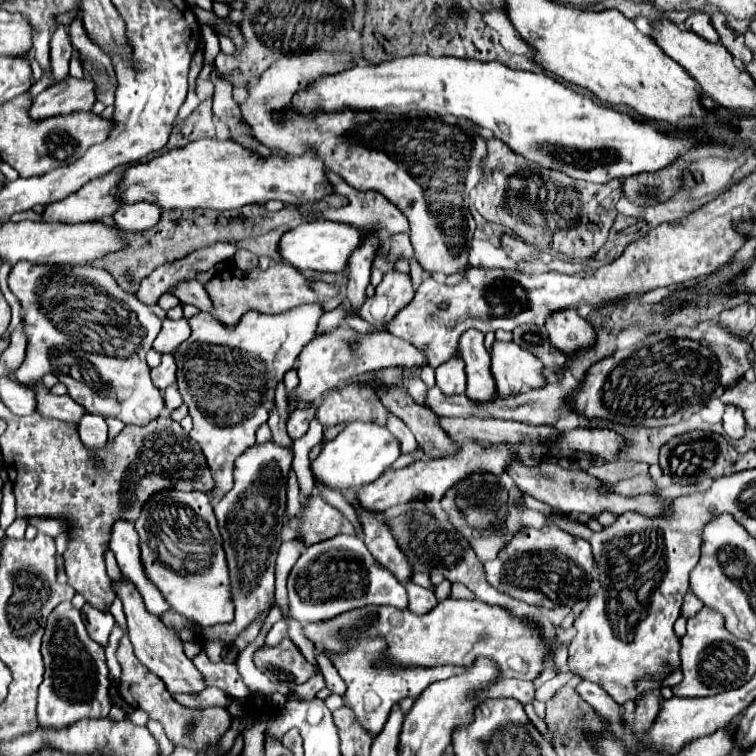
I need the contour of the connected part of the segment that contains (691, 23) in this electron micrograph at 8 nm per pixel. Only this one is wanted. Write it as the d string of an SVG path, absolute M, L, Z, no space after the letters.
M693 13L685 23L687 23L687 29L691 29L693 33L699 33L703 39L707 39L711 43L719 41L719 35L715 33L715 29L713 29L707 13Z

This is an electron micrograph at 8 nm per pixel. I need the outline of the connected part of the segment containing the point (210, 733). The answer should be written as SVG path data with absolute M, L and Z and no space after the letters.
M121 639L119 649L117 649L117 661L121 665L121 681L119 681L119 695L123 697L123 701L127 705L131 705L133 709L141 709L149 715L149 719L155 719L163 725L169 741L175 747L187 747L193 749L197 753L205 751L207 747L215 745L219 741L219 737L229 729L231 725L231 715L227 709L223 707L209 707L209 709L187 709L179 703L175 703L173 695L167 691L165 683L155 677L147 667L139 665L139 661L135 661L133 649L129 639Z

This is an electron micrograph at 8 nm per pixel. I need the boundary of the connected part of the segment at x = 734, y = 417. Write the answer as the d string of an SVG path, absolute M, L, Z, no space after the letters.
M725 407L725 415L723 415L723 429L725 435L729 439L741 439L745 435L745 421L743 421L743 413L739 413L735 407Z

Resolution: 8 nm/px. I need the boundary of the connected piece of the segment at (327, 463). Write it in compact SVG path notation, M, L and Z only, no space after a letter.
M353 421L349 423L333 441L323 445L319 457L311 463L311 471L317 479L321 479L325 485L347 489L347 487L363 487L379 479L379 475L389 469L397 457L401 455L399 439L389 433L387 427L371 423L371 421Z

